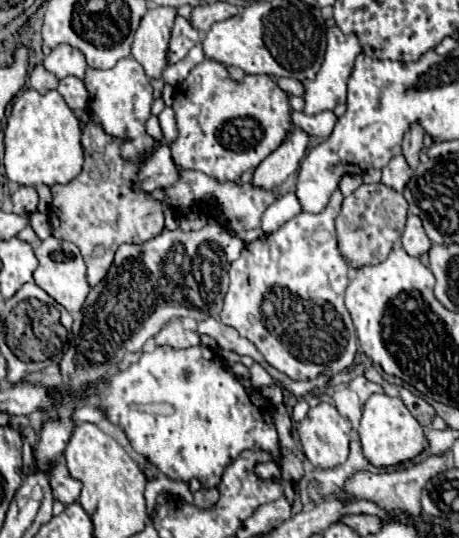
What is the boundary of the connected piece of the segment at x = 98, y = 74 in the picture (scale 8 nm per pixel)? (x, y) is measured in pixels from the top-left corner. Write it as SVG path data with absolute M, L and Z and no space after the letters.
M125 58L125 60L119 60L111 70L97 70L97 68L87 68L87 74L85 74L85 86L87 86L87 92L89 92L89 108L95 116L99 116L99 122L103 126L103 130L111 136L119 136L123 140L123 146L121 146L121 152L125 158L129 160L135 160L139 154L143 154L145 150L149 152L155 152L159 142L153 140L151 136L147 136L145 132L145 122L151 114L151 102L137 102L137 96L135 96L135 102L131 104L123 104L123 94L153 94L153 88L149 84L149 78L145 76L141 64L137 64L135 60L131 58Z

